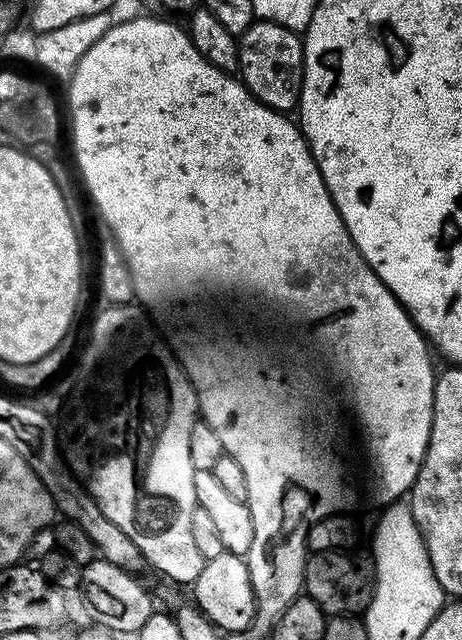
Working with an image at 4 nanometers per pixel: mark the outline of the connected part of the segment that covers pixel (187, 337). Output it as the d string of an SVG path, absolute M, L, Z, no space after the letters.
M139 16L136 20L123 20L120 24L113 25L111 29L108 27L103 36L95 44L89 46L87 53L77 61L69 77L71 77L71 89L68 90L67 96L71 99L71 128L75 132L73 146L79 151L81 170L87 176L90 192L95 192L97 206L101 207L103 213L105 213L105 222L112 224L113 230L119 231L120 257L123 260L127 259L126 271L133 270L135 272L135 295L138 303L146 306L152 313L155 311L157 315L163 316L164 322L167 323L168 337L166 336L166 339L169 341L183 371L187 373L191 385L195 387L195 397L199 400L199 416L202 423L213 426L217 438L221 438L224 453L231 456L233 462L237 462L237 466L241 466L242 472L245 473L246 502L253 514L253 546L249 546L245 559L249 570L249 578L253 582L255 606L260 617L277 617L304 591L305 573L309 559L307 532L311 525L327 516L350 513L352 511L350 508L355 508L358 504L391 506L398 501L395 500L398 496L406 497L410 493L415 484L415 479L419 477L419 471L431 441L431 423L435 417L437 368L431 365L432 349L429 347L424 333L420 332L419 327L411 319L407 309L381 282L381 278L368 266L363 255L357 250L357 246L337 210L335 199L329 194L329 190L323 181L323 175L320 174L318 166L315 165L315 159L311 156L311 147L307 145L307 140L302 134L300 125L290 115L277 112L273 108L267 108L264 104L260 104L258 98L243 85L242 79L236 78L230 72L222 72L220 68L210 64L196 50L190 35L184 29L182 32L177 25L170 24L167 20L154 20L151 16Z

